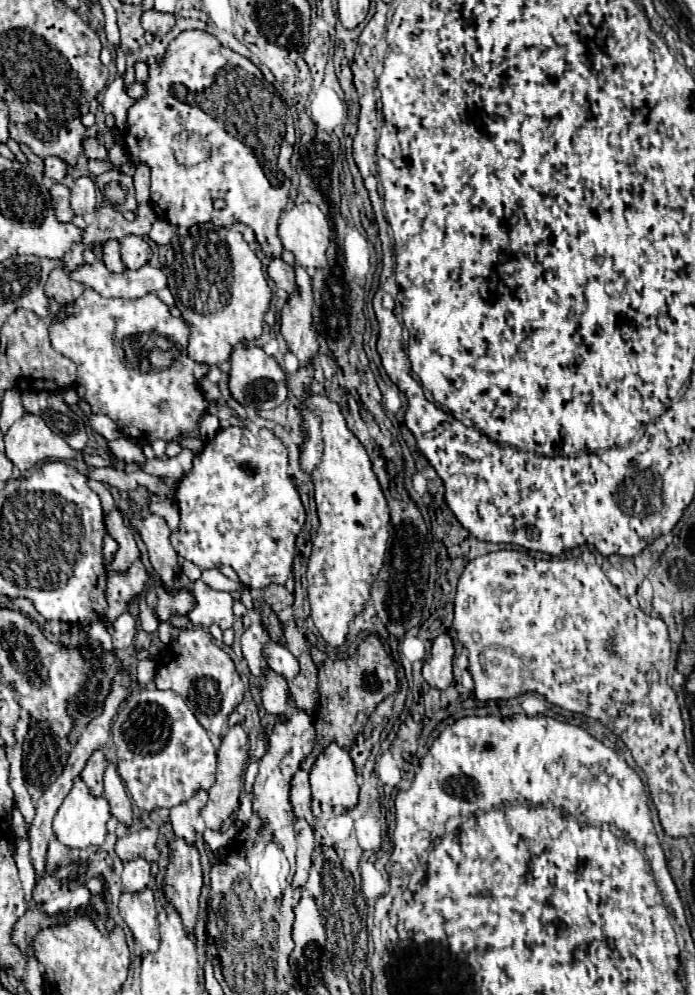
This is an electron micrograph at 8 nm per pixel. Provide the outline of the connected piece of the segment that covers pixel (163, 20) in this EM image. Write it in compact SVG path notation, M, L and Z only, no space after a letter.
M151 9L151 11L143 13L141 23L143 23L143 29L149 31L151 35L165 35L167 31L173 29L175 17L173 17L173 13L159 13L159 11Z

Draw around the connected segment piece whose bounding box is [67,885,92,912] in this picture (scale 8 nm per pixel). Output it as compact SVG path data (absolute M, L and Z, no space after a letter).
M80 885L73 892L72 902L69 908L67 909L67 912L70 912L72 909L77 910L79 909L79 907L86 906L89 903L91 896L92 895L90 891L86 888L86 886Z

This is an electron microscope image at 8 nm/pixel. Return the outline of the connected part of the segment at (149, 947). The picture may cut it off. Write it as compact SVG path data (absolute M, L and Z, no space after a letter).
M149 887L139 893L123 893L119 899L119 913L143 953L153 953L159 949L159 923L155 899Z

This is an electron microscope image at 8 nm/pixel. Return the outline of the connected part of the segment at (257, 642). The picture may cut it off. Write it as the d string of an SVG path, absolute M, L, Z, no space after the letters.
M253 623L241 637L241 647L243 647L243 657L249 663L249 671L259 677L261 675L261 649L265 643L265 629L259 623Z

